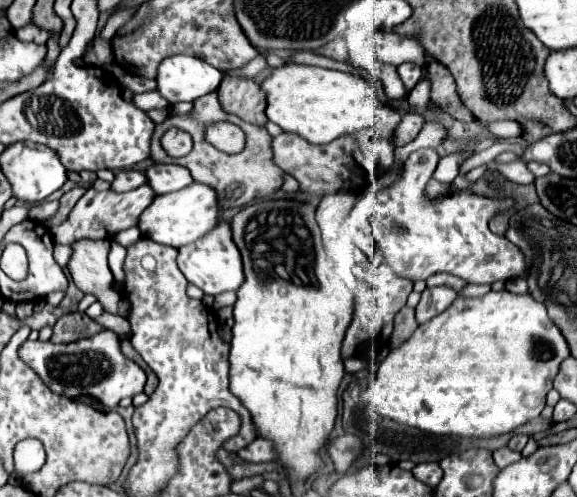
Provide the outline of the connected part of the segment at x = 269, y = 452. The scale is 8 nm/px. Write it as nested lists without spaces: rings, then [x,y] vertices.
[[[253,440],[249,446],[239,450],[237,456],[245,462],[271,462],[275,458],[275,450],[269,440]]]

